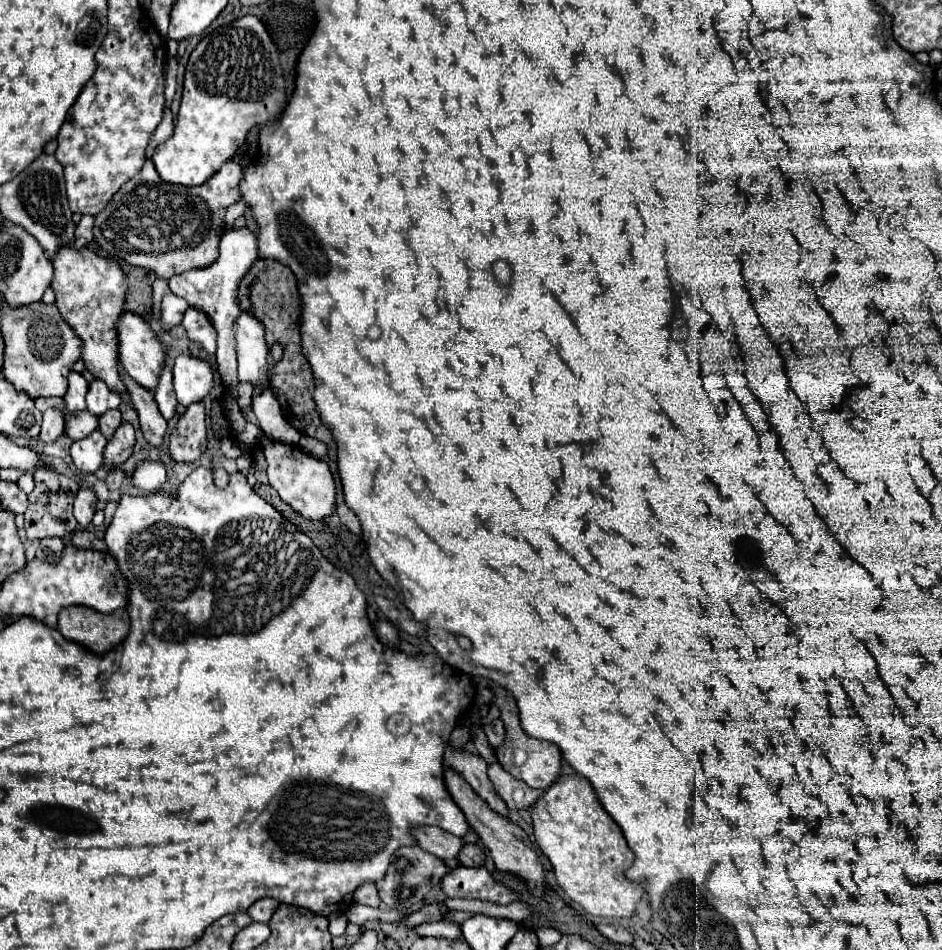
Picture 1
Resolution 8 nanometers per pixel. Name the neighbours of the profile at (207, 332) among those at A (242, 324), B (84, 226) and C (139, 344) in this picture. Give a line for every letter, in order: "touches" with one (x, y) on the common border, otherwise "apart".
A: apart
B: apart
C: apart

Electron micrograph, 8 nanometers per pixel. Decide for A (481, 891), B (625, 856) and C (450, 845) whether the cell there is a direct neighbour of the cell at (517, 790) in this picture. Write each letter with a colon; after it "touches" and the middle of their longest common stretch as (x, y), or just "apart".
A: apart
B: touches (537, 799)
C: apart

